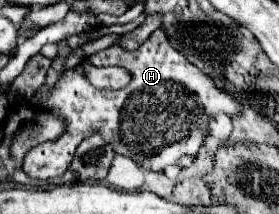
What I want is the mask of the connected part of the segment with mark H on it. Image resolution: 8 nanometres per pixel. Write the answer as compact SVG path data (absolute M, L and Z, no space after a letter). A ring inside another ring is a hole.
M161 30L153 32L135 52L125 52L119 46L105 48L99 54L89 56L89 64L125 68L131 72L131 82L121 90L105 92L93 88L89 80L85 80L81 64L67 70L55 84L47 102L43 102L43 108L65 120L65 132L57 140L35 146L25 156L23 170L29 178L47 180L63 176L81 140L91 136L95 130L113 144L117 154L125 154L143 166L151 164L151 170L163 170L165 166L177 164L183 156L193 158L197 154L203 138L199 134L199 126L207 122L207 116L213 112L223 112L227 116L239 114L239 102L219 90L211 78L171 48L165 32Z

